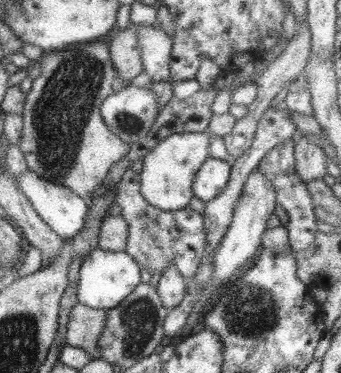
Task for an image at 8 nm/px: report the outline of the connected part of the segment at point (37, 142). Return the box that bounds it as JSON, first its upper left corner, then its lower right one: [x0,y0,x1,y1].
[17,41,131,200]

